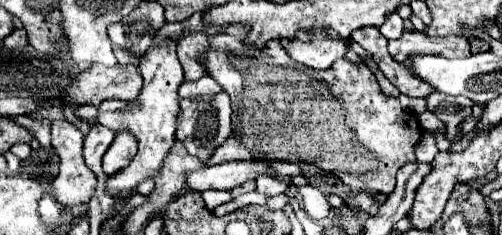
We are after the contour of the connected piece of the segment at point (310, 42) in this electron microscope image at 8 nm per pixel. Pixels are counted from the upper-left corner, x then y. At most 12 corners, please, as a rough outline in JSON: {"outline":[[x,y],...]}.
{"outline":[[297,32],[279,42],[299,64],[317,70],[349,50],[349,38]]}

